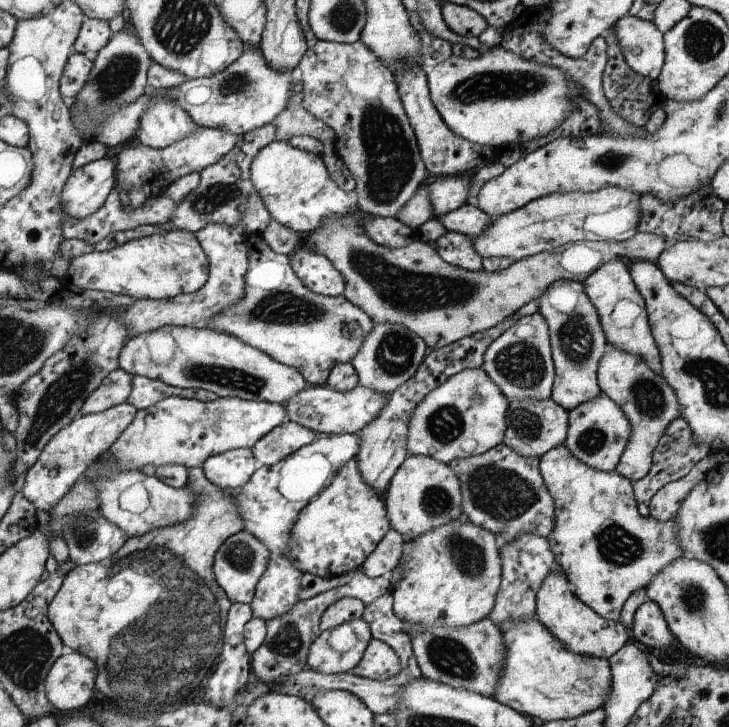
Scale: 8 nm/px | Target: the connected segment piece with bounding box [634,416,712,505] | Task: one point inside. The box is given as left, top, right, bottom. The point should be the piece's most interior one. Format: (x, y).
(676, 454)

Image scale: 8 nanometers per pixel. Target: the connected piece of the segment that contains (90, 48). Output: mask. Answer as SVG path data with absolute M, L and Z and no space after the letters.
M85 15L85 22L83 22L73 50L75 53L86 54L94 58L100 50L103 50L109 44L109 40L114 34L111 31L111 26L109 26L109 21L88 18Z

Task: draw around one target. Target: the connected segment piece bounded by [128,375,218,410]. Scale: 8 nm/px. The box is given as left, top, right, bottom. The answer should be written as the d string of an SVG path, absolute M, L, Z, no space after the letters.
M134 375L133 392L128 402L138 410L143 410L161 402L163 398L181 396L183 398L213 401L218 395L207 389L184 389L165 384L162 380L147 378L143 375Z

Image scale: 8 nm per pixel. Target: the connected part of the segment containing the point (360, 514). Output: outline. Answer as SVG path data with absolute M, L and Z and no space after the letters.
M353 458L341 466L325 490L301 511L289 540L291 560L301 572L323 578L352 574L361 570L391 529L385 497L363 480L359 460Z

